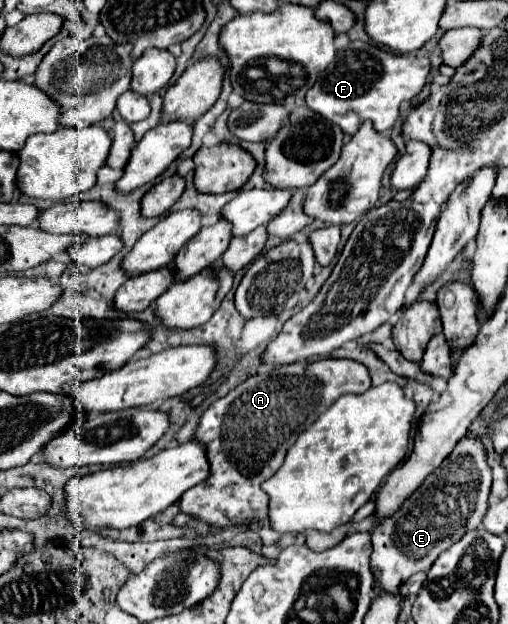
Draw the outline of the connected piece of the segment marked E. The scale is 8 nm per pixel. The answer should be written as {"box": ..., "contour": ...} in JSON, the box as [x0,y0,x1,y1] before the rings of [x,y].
{"box":[371,433,491,593],"contour":[[[467,433],[449,457],[423,481],[417,493],[413,493],[393,517],[377,523],[371,531],[371,569],[377,591],[397,593],[417,571],[429,569],[445,549],[475,529],[487,511],[489,493],[491,467],[487,463],[487,449],[481,437]]]}

